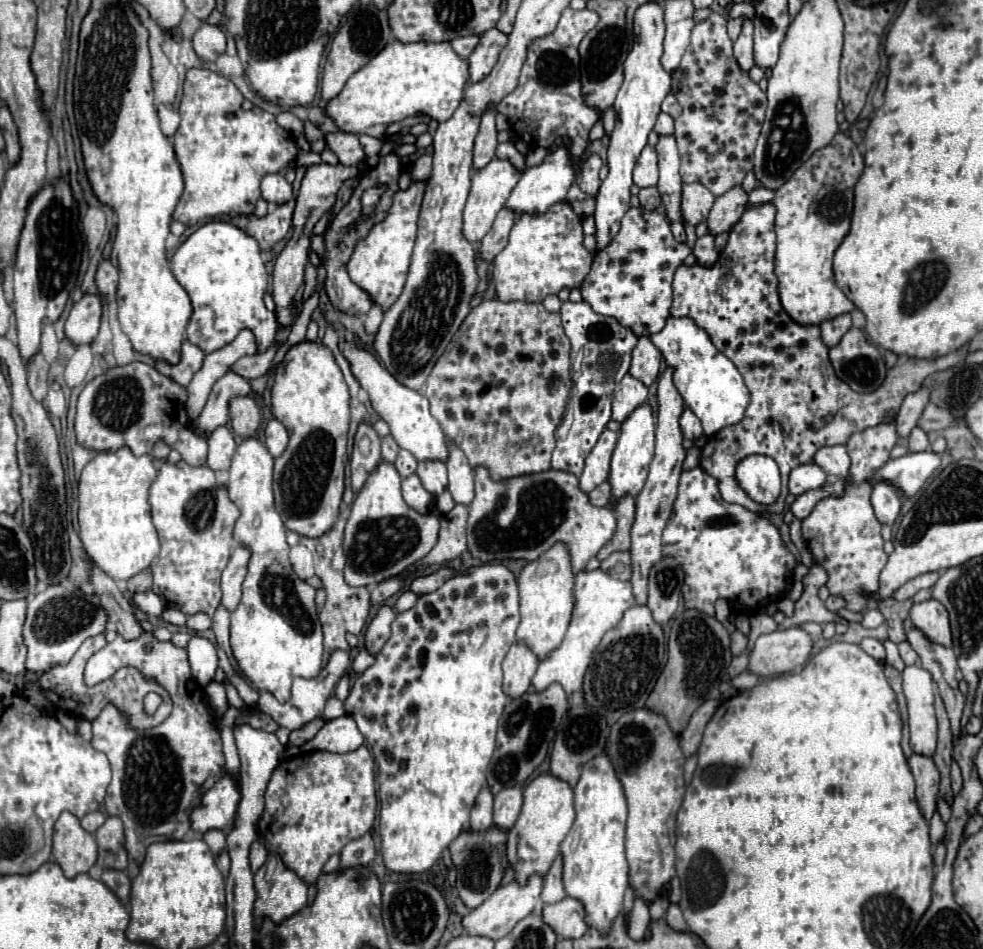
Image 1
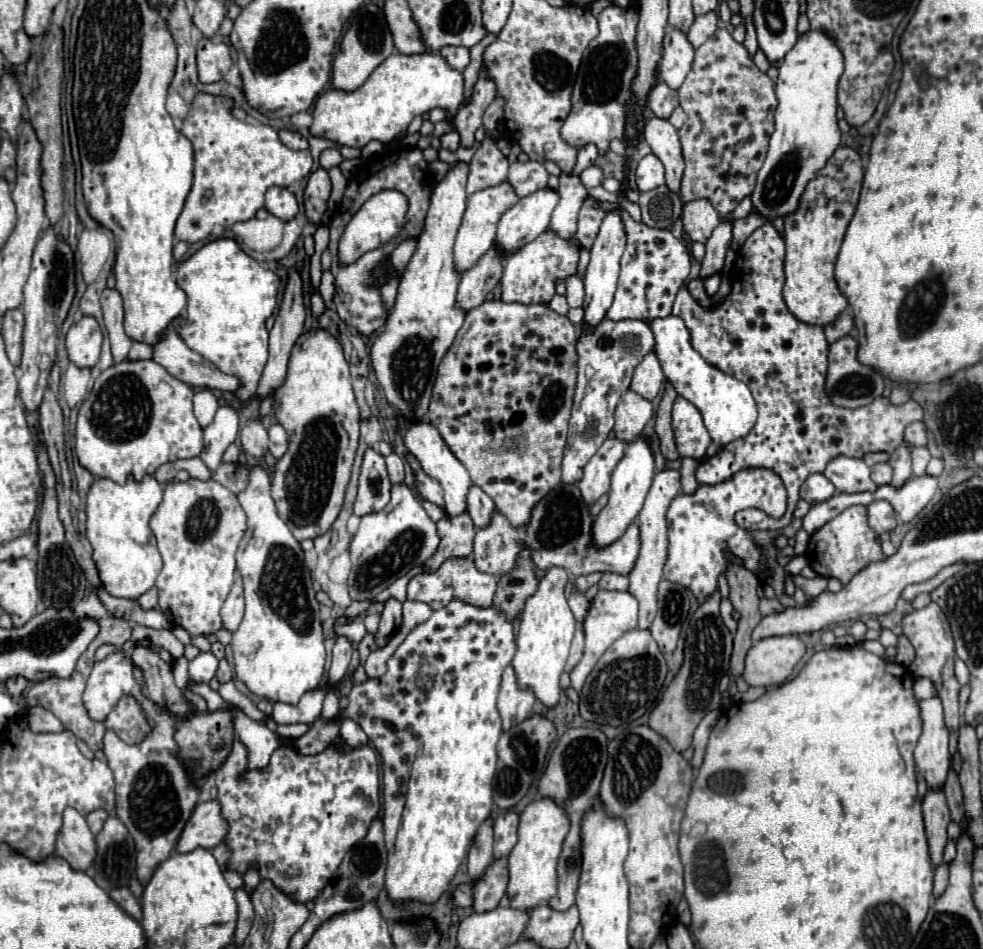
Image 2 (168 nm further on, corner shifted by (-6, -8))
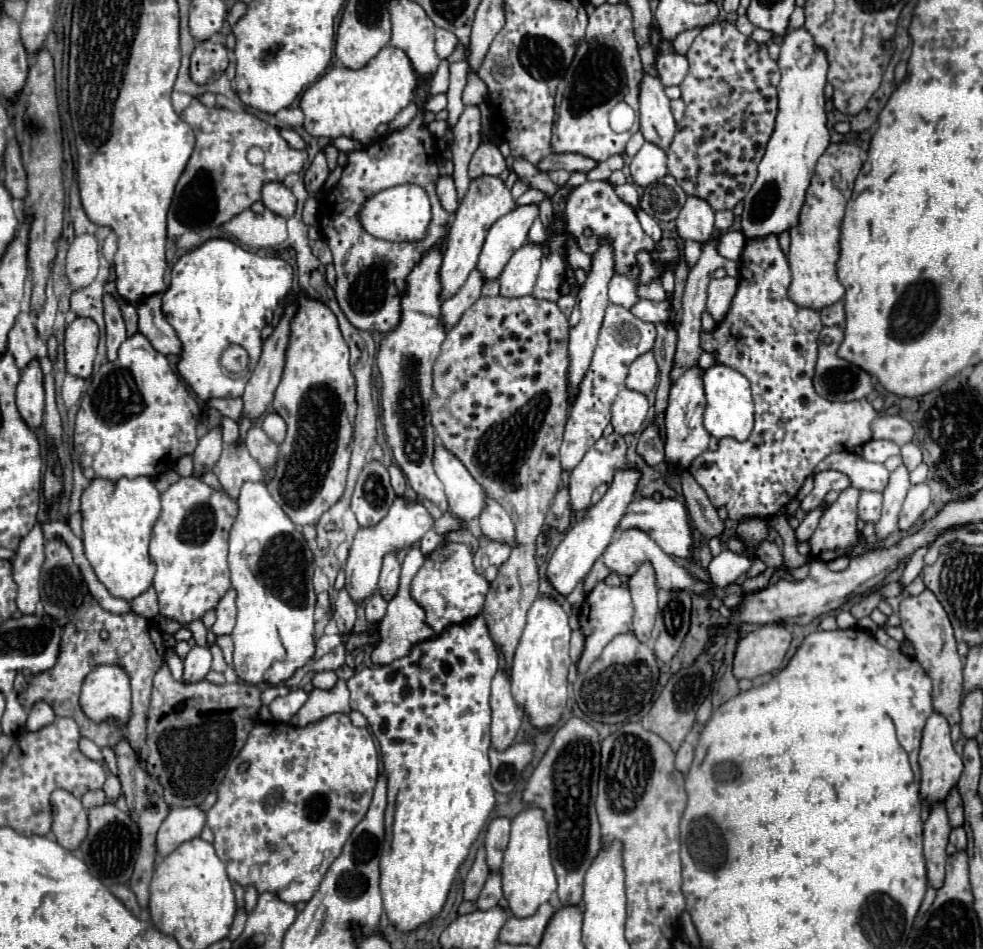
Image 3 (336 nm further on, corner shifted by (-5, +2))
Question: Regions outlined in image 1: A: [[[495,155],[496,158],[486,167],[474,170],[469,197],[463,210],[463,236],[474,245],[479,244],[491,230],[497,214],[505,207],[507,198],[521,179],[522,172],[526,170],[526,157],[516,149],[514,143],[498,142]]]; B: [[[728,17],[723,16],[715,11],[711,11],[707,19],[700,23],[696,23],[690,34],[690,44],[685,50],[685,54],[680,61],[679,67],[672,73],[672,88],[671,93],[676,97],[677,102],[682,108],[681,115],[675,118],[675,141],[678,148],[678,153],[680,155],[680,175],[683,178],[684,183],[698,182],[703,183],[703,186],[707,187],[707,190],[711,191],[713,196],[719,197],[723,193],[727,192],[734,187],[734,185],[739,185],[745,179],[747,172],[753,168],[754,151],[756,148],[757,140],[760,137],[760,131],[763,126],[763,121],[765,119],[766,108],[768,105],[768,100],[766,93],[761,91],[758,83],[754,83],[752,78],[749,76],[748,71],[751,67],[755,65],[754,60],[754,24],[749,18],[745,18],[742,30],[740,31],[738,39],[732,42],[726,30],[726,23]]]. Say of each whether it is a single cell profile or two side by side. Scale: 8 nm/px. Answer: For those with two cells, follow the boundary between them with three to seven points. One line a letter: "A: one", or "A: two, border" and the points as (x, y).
A: two, border (496, 158), (509, 160), (522, 171)
B: two, border (733, 42), (731, 49), (736, 63), (747, 72)

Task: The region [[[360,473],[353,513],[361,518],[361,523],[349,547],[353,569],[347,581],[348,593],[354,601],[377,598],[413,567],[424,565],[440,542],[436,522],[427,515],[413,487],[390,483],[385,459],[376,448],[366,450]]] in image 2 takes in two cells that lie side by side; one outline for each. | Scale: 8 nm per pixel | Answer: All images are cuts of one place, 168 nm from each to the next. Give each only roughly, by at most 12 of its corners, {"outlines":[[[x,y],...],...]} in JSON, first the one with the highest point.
{"outlines":[[[366,450],[353,513],[382,511],[391,500],[385,459]],[[407,483],[360,517],[351,600],[377,598],[439,547]]]}

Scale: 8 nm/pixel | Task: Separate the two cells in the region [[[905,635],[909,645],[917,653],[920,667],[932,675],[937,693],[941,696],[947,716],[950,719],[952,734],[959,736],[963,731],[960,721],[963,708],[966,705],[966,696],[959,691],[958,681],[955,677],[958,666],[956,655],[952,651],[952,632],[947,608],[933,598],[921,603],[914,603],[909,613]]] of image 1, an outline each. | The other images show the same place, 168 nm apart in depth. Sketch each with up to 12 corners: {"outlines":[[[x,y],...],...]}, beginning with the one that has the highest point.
{"outlines":[[[914,603],[908,621],[932,643],[952,648],[947,608]],[[907,621],[905,635],[920,667],[932,675],[950,719],[952,734],[966,696],[959,691],[952,648],[929,641]]]}

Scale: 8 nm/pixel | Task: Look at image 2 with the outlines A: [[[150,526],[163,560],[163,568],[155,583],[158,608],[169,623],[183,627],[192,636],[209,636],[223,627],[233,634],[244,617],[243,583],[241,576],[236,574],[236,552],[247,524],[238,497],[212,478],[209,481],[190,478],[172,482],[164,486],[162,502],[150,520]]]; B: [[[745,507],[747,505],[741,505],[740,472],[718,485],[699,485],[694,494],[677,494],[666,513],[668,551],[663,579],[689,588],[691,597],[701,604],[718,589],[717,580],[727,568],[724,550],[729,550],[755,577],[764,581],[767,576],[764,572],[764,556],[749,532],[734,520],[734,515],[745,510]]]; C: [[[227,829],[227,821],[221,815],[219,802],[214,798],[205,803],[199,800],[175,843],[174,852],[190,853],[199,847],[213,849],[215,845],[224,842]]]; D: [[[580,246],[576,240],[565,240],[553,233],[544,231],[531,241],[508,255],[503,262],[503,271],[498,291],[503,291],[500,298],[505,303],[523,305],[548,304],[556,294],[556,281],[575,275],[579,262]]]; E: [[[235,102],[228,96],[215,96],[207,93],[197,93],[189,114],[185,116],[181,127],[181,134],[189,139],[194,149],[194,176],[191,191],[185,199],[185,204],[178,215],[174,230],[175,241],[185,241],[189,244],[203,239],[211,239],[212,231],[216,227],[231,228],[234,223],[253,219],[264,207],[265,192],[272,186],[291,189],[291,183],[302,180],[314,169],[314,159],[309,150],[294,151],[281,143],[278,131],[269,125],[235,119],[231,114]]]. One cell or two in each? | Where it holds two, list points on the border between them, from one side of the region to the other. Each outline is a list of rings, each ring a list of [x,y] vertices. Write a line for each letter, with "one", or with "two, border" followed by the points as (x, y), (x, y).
A: two, border (237, 575), (219, 611), (223, 626)
B: one
C: one
D: one
E: one

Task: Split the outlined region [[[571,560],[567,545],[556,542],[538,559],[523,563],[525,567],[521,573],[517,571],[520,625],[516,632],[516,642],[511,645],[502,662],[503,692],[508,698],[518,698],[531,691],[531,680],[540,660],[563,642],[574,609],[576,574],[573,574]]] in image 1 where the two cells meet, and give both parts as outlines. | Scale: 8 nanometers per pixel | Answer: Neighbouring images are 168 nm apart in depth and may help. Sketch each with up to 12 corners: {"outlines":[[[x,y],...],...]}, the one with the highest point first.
{"outlines":[[[556,542],[517,571],[516,640],[540,660],[563,642],[576,574]],[[516,640],[502,662],[504,694],[531,691],[539,656]]]}

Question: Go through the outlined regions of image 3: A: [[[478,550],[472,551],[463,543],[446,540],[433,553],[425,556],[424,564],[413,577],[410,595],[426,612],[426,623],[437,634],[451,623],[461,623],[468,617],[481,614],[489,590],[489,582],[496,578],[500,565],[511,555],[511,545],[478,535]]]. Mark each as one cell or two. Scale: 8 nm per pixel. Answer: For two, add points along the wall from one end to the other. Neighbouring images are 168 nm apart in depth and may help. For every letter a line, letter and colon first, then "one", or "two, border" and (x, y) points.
A: two, border (473, 554), (473, 566), (488, 582)

